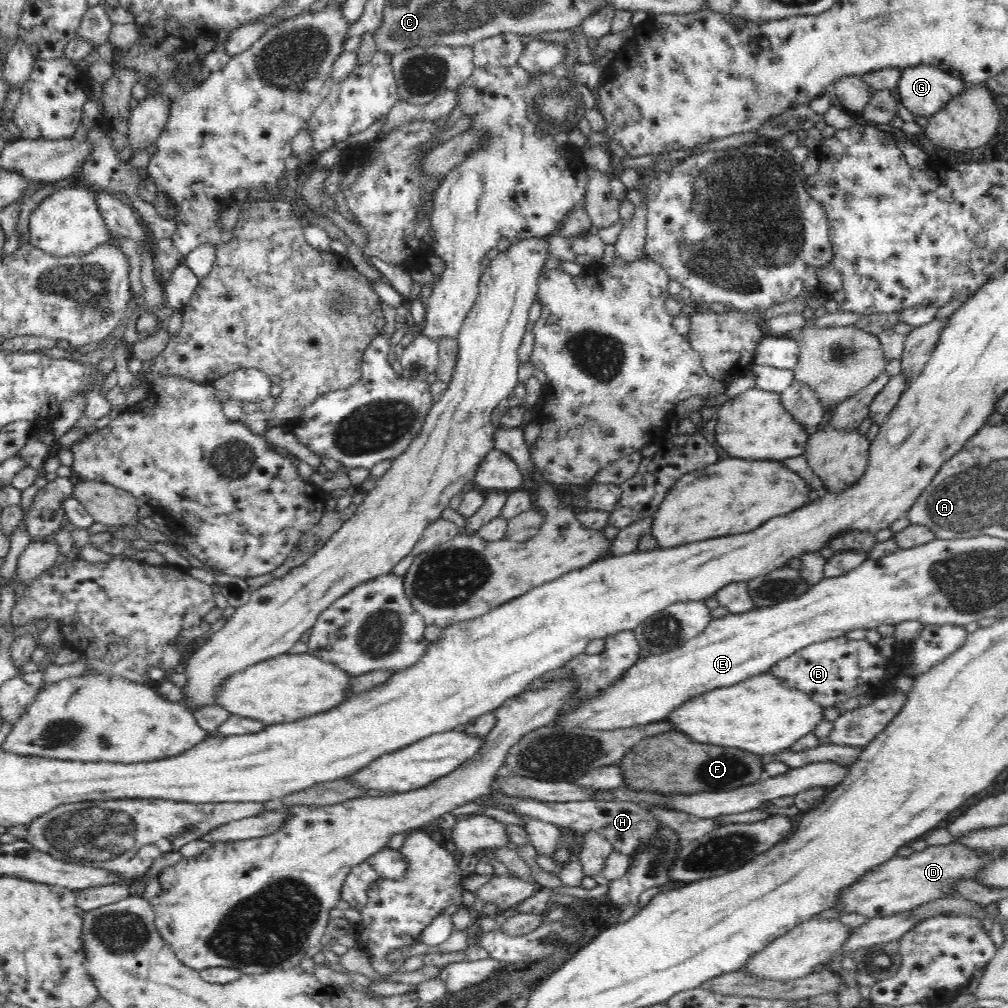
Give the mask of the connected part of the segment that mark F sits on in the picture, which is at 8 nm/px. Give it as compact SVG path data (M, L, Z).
M670 730L634 743L619 762L619 767L623 776L623 785L634 790L646 790L660 795L692 795L700 792L730 791L742 785L757 783L764 778L764 763L759 758L760 755L744 752L738 748L716 748L712 744L696 744L688 740L682 732Z

